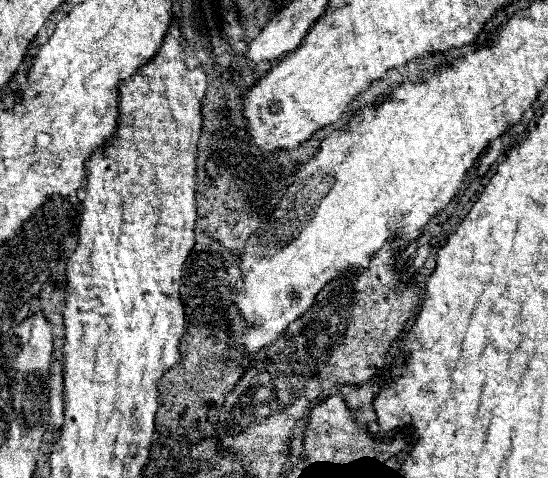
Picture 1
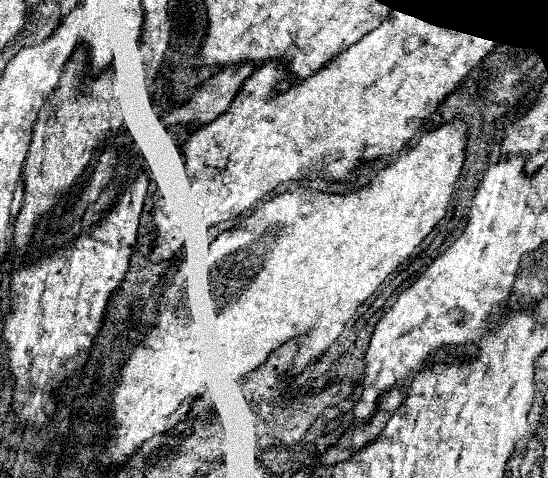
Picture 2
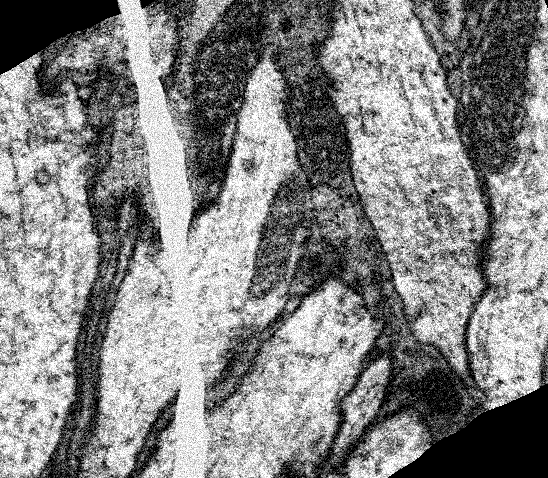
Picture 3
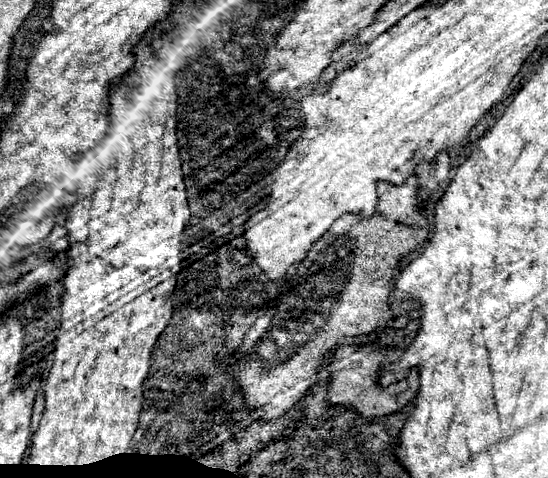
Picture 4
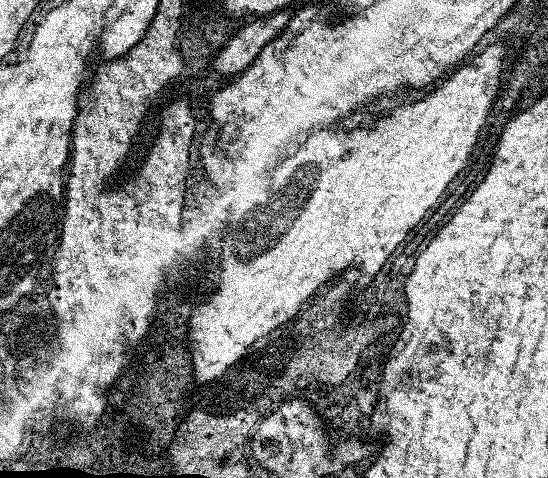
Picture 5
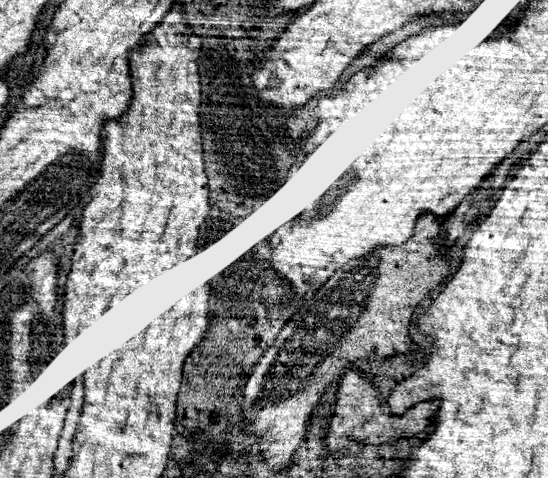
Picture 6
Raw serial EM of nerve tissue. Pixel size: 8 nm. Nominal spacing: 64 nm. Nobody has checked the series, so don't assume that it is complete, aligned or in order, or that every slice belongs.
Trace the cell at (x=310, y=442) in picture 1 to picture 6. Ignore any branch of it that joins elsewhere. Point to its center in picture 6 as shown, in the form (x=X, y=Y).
(x=357, y=416)

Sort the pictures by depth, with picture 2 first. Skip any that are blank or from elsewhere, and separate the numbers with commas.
2, 5, 3, 1, 6, 4

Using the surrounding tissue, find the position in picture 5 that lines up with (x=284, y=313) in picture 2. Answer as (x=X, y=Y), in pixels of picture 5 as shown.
(x=318, y=263)

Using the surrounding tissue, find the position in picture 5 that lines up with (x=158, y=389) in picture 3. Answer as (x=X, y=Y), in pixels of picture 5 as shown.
(x=430, y=101)

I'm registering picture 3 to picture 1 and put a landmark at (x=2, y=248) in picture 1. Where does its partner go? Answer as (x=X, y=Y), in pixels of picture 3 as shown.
(x=521, y=97)

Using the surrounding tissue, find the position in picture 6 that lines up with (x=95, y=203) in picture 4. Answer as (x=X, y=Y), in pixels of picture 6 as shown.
(x=118, y=190)

